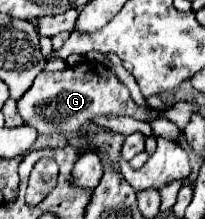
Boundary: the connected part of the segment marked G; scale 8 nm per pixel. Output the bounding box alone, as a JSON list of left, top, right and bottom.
[17,62,165,134]

